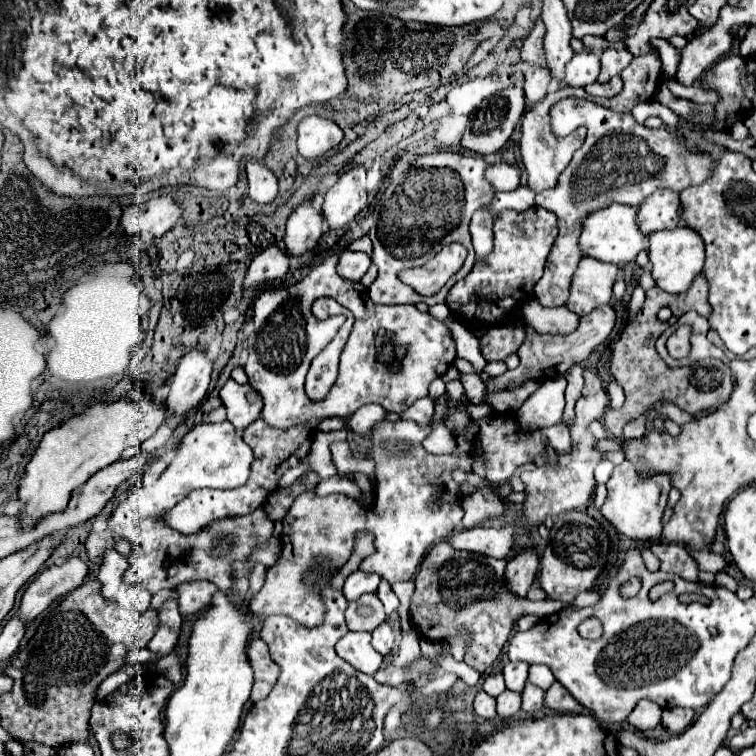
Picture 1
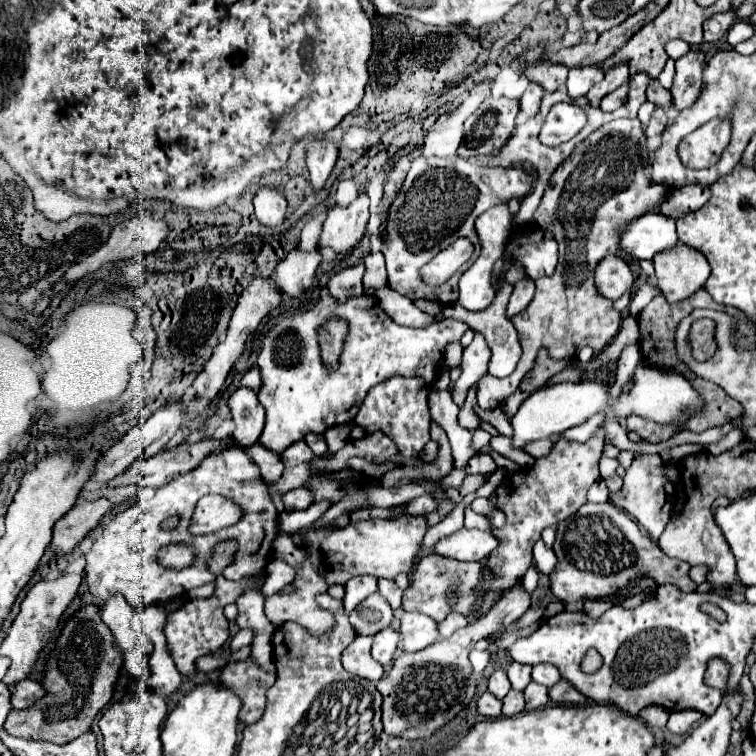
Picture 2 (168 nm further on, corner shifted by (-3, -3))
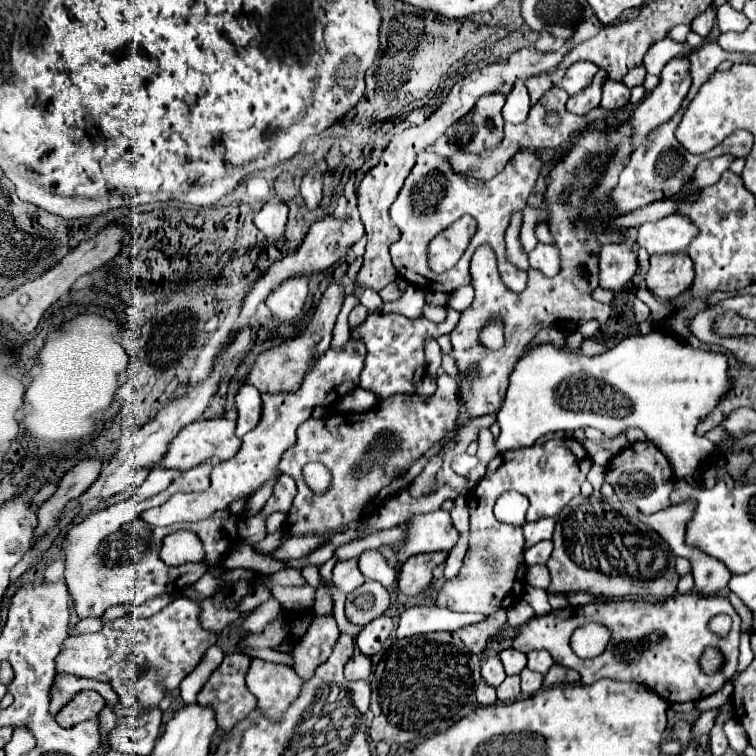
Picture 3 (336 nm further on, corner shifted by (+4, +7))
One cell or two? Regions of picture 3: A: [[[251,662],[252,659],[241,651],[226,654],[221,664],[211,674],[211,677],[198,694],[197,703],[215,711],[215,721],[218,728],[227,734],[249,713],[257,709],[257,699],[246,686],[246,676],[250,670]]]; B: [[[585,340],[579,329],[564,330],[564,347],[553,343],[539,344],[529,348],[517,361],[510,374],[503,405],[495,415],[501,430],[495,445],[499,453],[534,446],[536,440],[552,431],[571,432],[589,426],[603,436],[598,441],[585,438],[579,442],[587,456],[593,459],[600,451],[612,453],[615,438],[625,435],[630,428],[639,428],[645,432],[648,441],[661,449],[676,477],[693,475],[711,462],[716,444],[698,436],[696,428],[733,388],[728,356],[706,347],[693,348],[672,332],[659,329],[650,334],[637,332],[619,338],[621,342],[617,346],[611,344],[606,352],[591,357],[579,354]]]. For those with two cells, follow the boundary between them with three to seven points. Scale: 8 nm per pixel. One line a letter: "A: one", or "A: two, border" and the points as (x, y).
A: one
B: one

